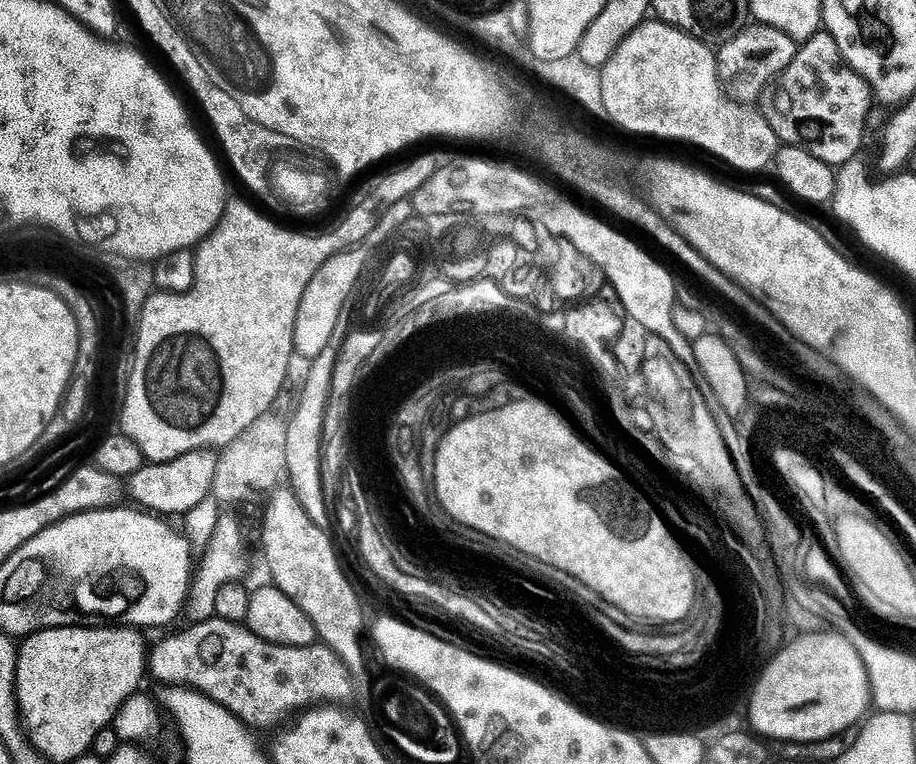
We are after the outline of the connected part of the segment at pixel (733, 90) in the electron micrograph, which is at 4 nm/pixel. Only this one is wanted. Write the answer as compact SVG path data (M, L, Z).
M759 22L749 23L733 40L719 45L720 80L724 91L741 104L755 105L776 77L790 66L790 62L794 62L797 47L797 41L782 34L782 30L774 30L774 26Z

